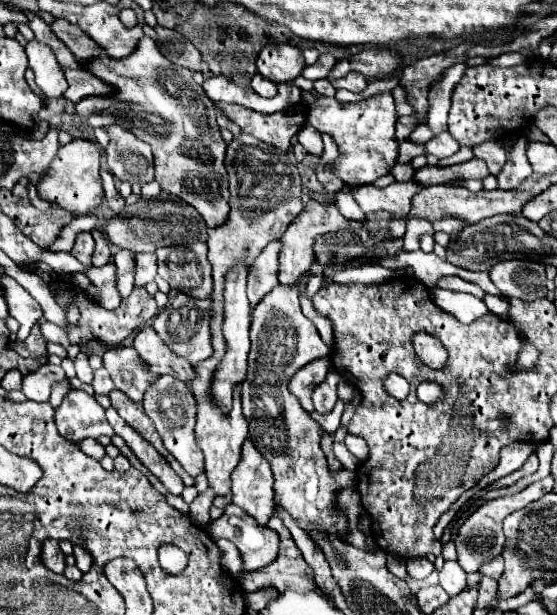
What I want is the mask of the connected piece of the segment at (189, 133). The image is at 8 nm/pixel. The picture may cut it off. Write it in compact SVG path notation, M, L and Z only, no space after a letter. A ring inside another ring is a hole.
M144 36L136 52L124 60L104 56L104 60L92 60L92 64L86 66L92 68L100 80L112 84L116 96L90 96L80 100L80 104L76 104L76 118L92 128L104 128L108 124L124 124L130 128L136 138L152 146L156 182L160 188L194 206L208 228L226 224L230 212L228 174L224 166L226 142L220 136L214 104L202 86L194 82L192 72L164 58L158 44L148 36Z

